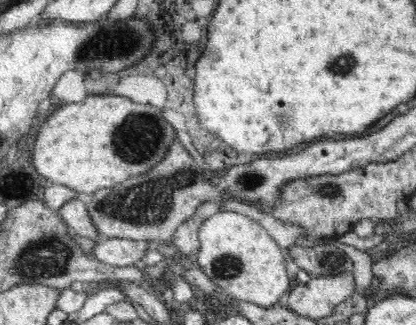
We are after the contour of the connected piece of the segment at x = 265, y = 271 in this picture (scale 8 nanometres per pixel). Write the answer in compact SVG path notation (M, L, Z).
M215 213L199 229L199 269L217 283L229 297L253 303L263 309L285 301L291 293L291 279L287 271L285 251L273 241L273 237L251 217L237 213Z

